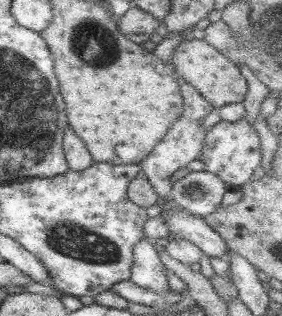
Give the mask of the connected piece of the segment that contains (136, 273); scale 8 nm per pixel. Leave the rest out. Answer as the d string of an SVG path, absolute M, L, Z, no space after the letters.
M147 237L135 245L130 280L141 288L159 294L166 294L170 290L165 265L159 258L158 249L154 247L153 241Z

